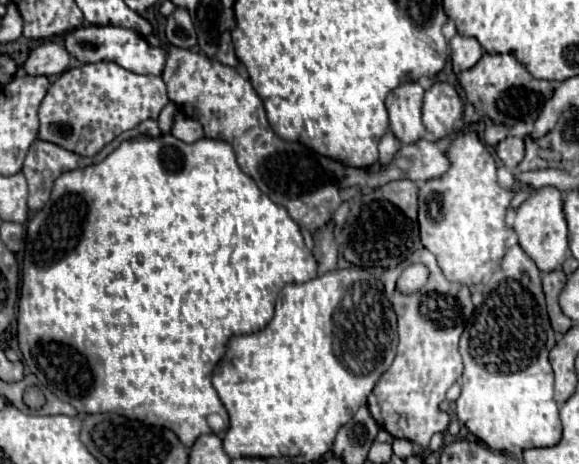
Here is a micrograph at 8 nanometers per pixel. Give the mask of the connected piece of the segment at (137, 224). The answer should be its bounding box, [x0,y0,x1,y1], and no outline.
[17,135,317,447]

